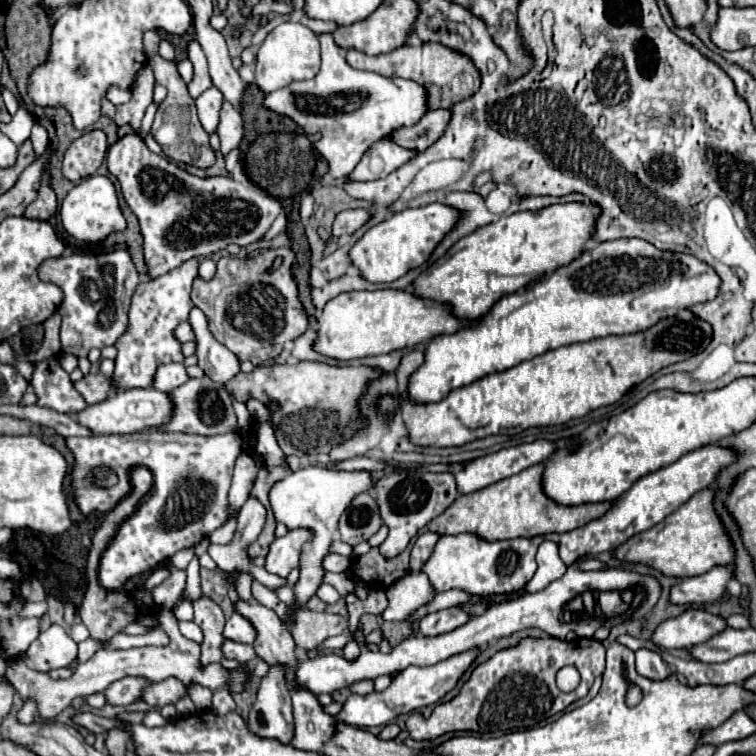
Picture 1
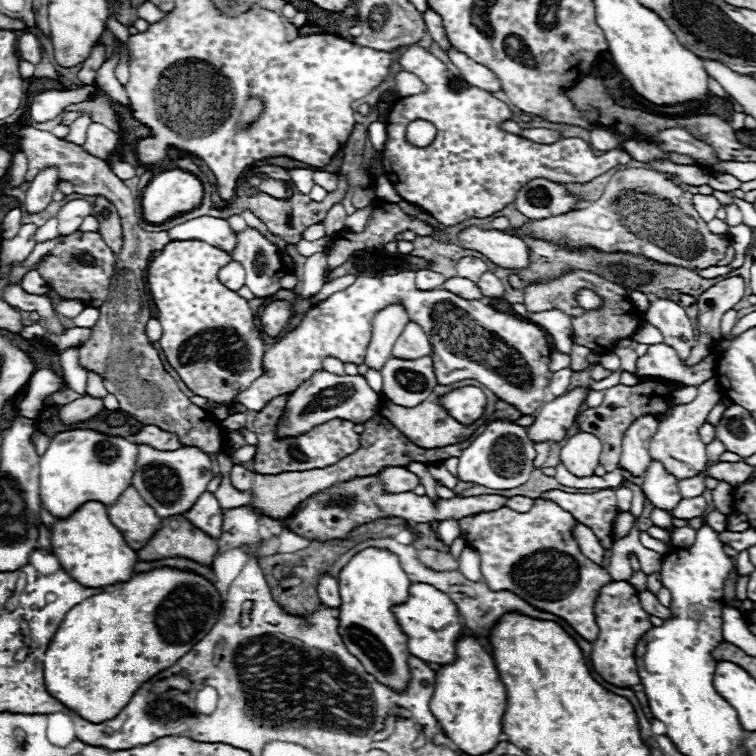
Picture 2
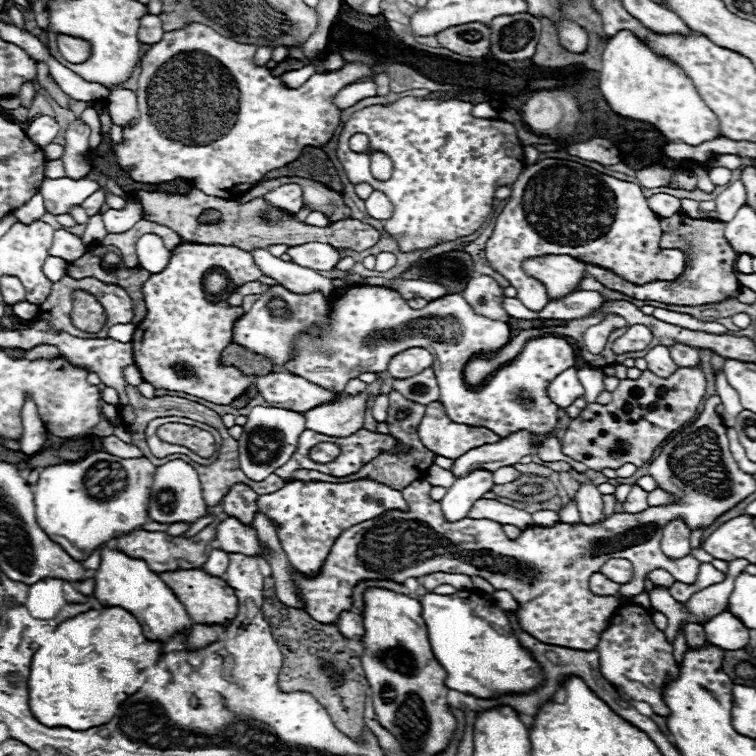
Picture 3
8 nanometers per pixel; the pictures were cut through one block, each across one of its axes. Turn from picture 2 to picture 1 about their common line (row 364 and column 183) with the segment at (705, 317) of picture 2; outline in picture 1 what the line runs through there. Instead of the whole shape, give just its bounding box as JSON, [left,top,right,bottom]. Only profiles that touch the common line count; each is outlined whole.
[142,678,184,706]

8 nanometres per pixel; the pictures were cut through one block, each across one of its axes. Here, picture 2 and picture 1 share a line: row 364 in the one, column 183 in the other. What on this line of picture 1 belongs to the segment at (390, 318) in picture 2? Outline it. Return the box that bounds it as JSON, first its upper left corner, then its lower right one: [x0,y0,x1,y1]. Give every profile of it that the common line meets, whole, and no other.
[154,364,188,392]

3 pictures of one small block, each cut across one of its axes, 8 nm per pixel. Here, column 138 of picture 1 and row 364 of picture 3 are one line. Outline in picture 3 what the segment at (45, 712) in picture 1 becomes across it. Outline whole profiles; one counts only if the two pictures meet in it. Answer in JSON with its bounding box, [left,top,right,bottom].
[646,346,676,378]

